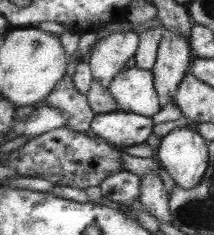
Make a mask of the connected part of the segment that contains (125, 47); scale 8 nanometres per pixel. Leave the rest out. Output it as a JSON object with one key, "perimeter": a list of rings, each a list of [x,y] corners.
{"perimeter":[[[128,31],[112,33],[95,42],[87,63],[93,80],[108,88],[124,63],[134,56],[138,41],[139,35]]]}

